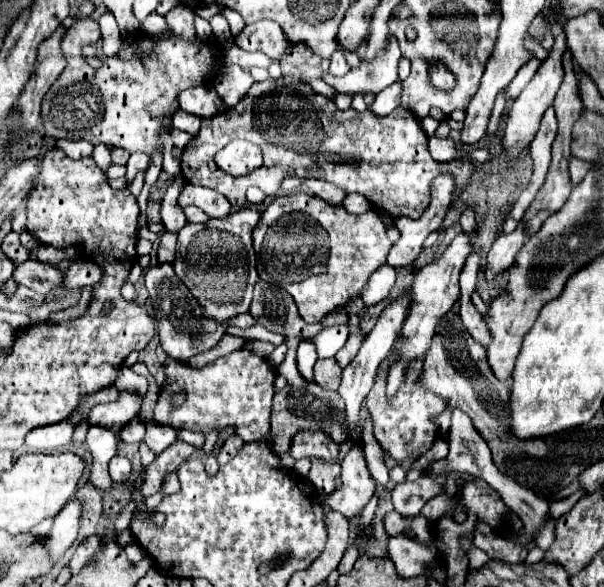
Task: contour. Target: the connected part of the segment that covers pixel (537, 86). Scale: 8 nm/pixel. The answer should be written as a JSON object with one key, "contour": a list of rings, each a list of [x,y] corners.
{"contour":[[[560,32],[554,40],[554,46],[548,50],[548,56],[540,62],[534,78],[530,80],[530,84],[522,90],[522,94],[514,100],[510,112],[508,112],[508,122],[506,122],[506,128],[504,128],[504,150],[508,154],[508,162],[514,162],[518,152],[522,148],[526,148],[532,140],[534,140],[534,134],[538,132],[540,128],[540,120],[546,112],[546,108],[552,104],[554,100],[554,94],[558,92],[560,84],[562,84],[562,76],[564,76],[564,68],[562,68],[562,56],[566,52],[566,36],[564,32]]]}

